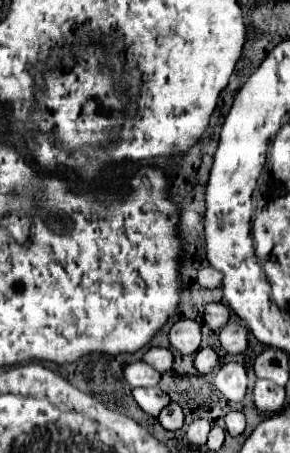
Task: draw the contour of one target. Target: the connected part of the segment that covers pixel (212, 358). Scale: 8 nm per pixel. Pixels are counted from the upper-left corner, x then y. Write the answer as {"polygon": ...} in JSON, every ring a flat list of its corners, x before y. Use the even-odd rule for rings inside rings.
{"polygon":[[203,347,195,353,195,369,199,373,213,373,213,369,217,369,219,365,219,357,211,347]]}

